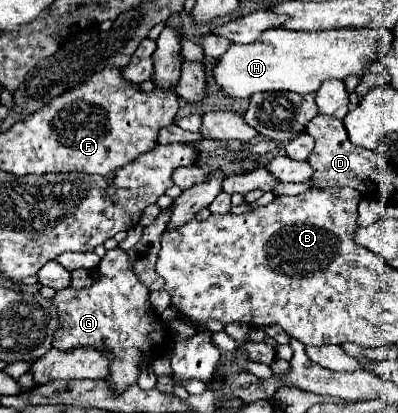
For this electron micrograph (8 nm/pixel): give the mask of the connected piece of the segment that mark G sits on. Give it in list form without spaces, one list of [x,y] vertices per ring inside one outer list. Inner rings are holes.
[[[120,247],[108,251],[98,267],[96,281],[84,289],[62,289],[54,295],[54,305],[60,309],[62,329],[54,337],[54,347],[70,351],[76,347],[94,347],[112,357],[110,375],[106,377],[112,391],[122,393],[134,385],[140,375],[140,365],[150,353],[160,353],[168,341],[168,331],[150,303],[150,291],[134,275],[128,253]],[[160,345],[160,351],[156,349]]]

